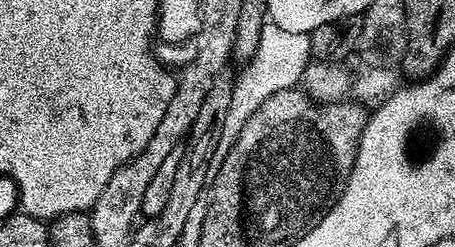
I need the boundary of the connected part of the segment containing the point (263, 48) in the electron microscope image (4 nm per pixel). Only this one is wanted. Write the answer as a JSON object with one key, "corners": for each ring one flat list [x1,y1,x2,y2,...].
{"corners":[[266,24,262,28,262,35,259,36,258,48,255,49,253,58,240,67,241,75,239,73,236,75,231,108,227,111,227,127,240,128,247,124,247,120,251,120,251,116,263,104,263,100,275,96,275,92,294,89,304,79,305,67,310,61,307,34,286,32,284,28]]}

